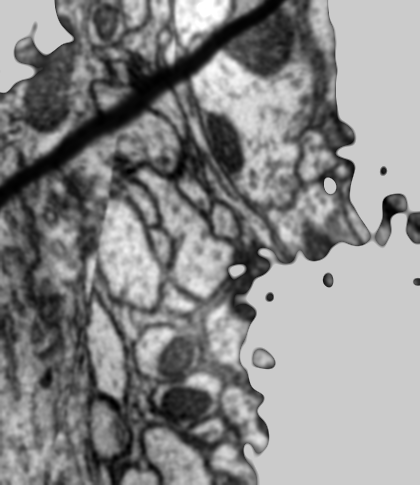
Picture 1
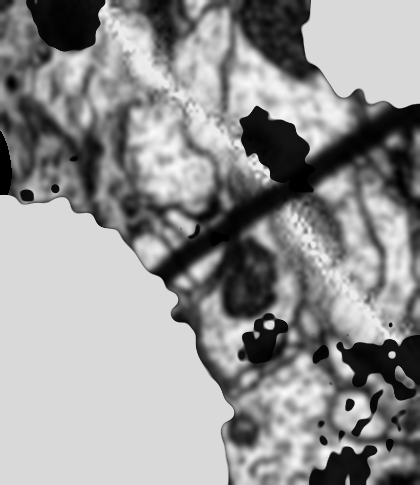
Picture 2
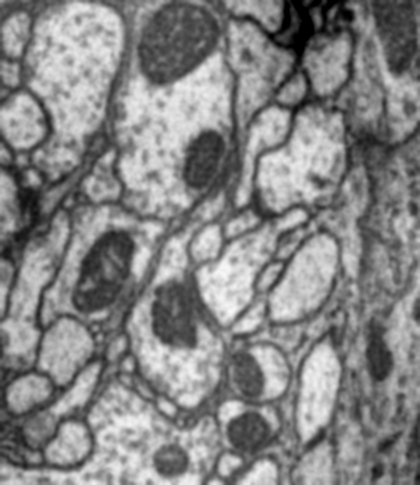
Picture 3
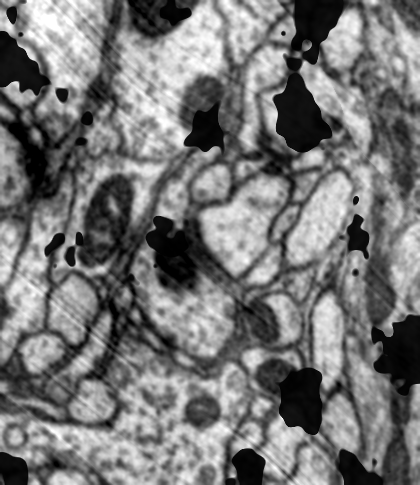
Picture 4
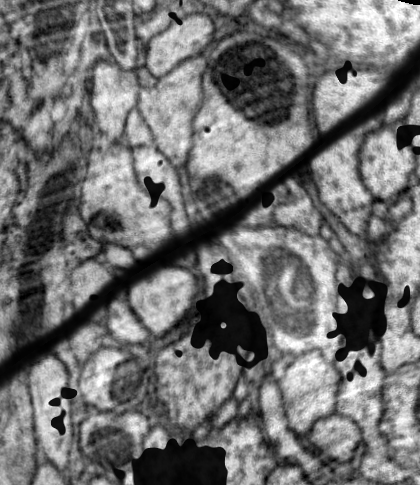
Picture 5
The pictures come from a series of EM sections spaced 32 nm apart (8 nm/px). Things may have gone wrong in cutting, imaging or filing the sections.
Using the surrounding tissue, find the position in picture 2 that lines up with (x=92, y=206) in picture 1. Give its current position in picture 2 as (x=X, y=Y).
(x=144, y=201)

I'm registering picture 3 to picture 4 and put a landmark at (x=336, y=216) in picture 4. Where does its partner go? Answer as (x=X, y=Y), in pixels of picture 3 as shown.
(x=323, y=276)

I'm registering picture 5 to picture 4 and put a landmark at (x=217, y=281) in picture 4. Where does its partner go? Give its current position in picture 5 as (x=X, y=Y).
(x=172, y=341)

